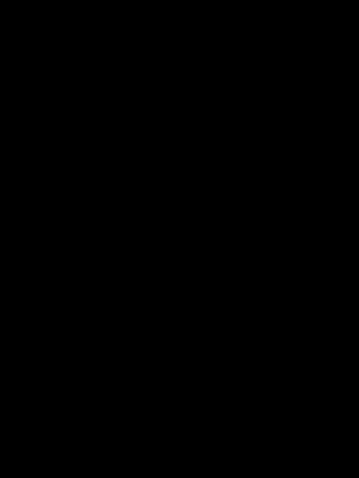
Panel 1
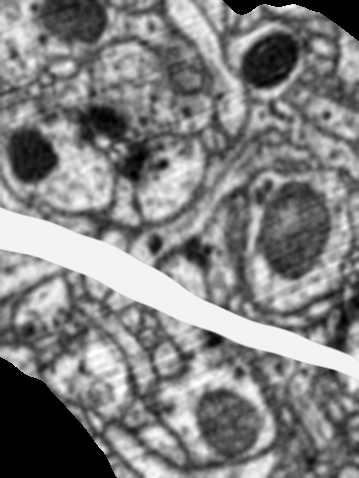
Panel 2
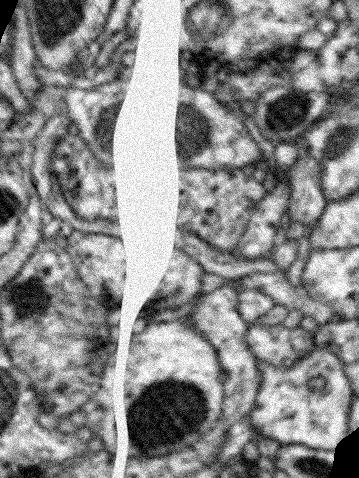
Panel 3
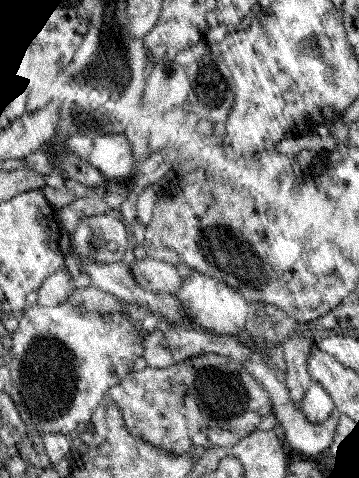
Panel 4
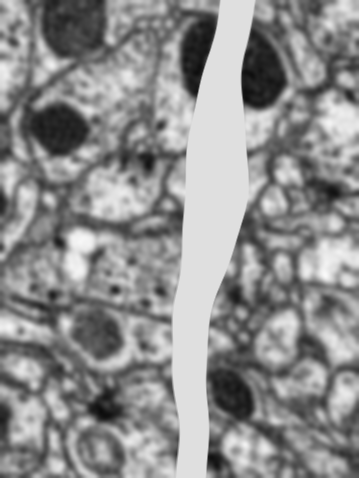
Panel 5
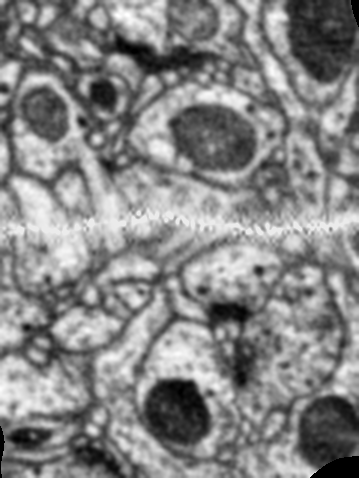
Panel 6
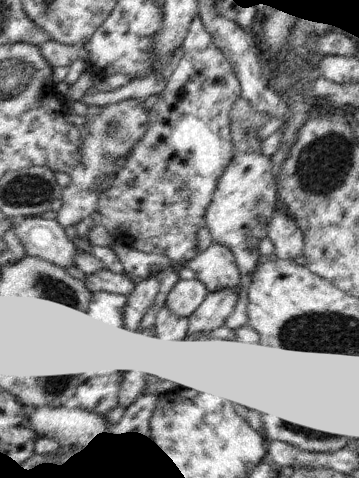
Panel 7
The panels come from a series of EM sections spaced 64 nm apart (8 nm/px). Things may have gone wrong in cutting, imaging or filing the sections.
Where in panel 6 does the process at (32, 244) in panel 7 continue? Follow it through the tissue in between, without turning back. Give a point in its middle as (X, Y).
(68, 191)

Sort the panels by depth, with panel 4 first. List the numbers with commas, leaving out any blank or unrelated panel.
4, 7, 5, 3, 6, 2

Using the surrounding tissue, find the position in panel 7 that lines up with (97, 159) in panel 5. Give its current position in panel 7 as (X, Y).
(280, 193)

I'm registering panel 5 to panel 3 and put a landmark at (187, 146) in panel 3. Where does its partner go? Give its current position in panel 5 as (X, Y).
(104, 319)

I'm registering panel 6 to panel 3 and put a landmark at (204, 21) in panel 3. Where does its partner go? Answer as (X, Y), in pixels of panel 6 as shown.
(193, 20)

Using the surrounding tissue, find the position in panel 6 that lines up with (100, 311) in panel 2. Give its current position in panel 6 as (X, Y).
(109, 279)

